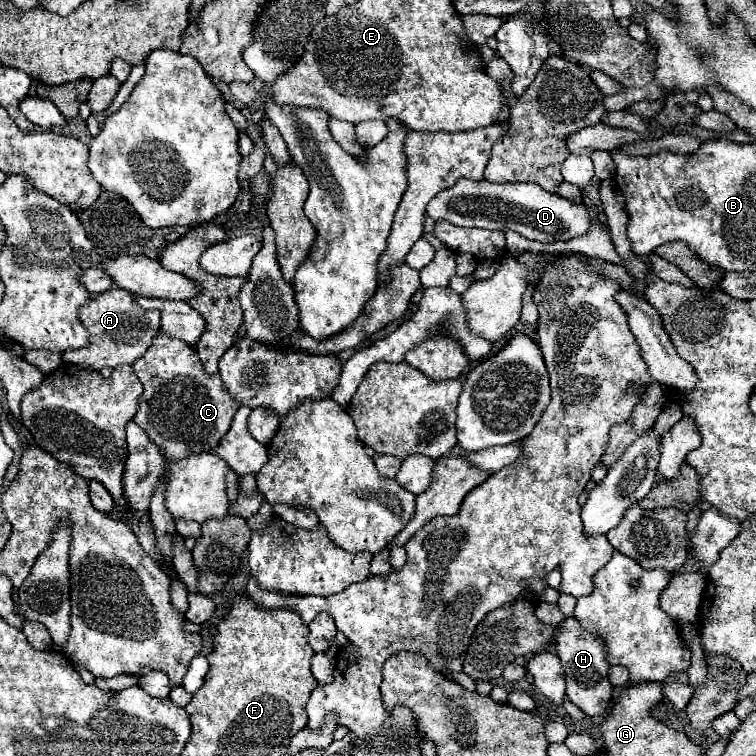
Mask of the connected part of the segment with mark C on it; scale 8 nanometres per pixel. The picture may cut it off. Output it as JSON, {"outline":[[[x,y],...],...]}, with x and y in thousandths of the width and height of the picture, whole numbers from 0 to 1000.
{"outline":[[[209,442],[201,458],[193,463],[193,468],[183,474],[175,487],[180,489],[185,505],[190,508],[190,519],[183,529],[183,545],[177,550],[177,558],[212,593],[220,608],[217,627],[198,664],[198,688],[206,701],[212,733],[228,738],[228,706],[233,701],[230,701],[230,685],[228,680],[222,680],[217,669],[222,622],[233,608],[249,606],[251,601],[283,598],[291,590],[291,582],[302,574],[307,553],[317,534],[302,521],[288,495],[278,497],[270,492],[259,463],[249,458],[243,450]]]}

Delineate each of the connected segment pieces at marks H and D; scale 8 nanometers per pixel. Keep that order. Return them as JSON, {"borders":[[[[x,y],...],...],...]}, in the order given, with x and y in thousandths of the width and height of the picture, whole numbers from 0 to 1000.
{"borders":[[[[749,817],[735,839],[735,865],[749,892],[749,921],[757,931],[775,942],[775,947],[796,944],[810,926],[810,905],[804,902],[804,876],[796,847],[765,828],[762,817]]],[[[606,238],[598,249],[585,251],[577,257],[563,283],[574,291],[593,291],[603,299],[630,299],[643,304],[680,304],[698,317],[712,320],[738,320],[754,317],[767,312],[778,304],[780,288],[770,270],[757,270],[741,257],[728,257],[712,243],[651,243],[651,241],[624,241],[624,238]]]]}

